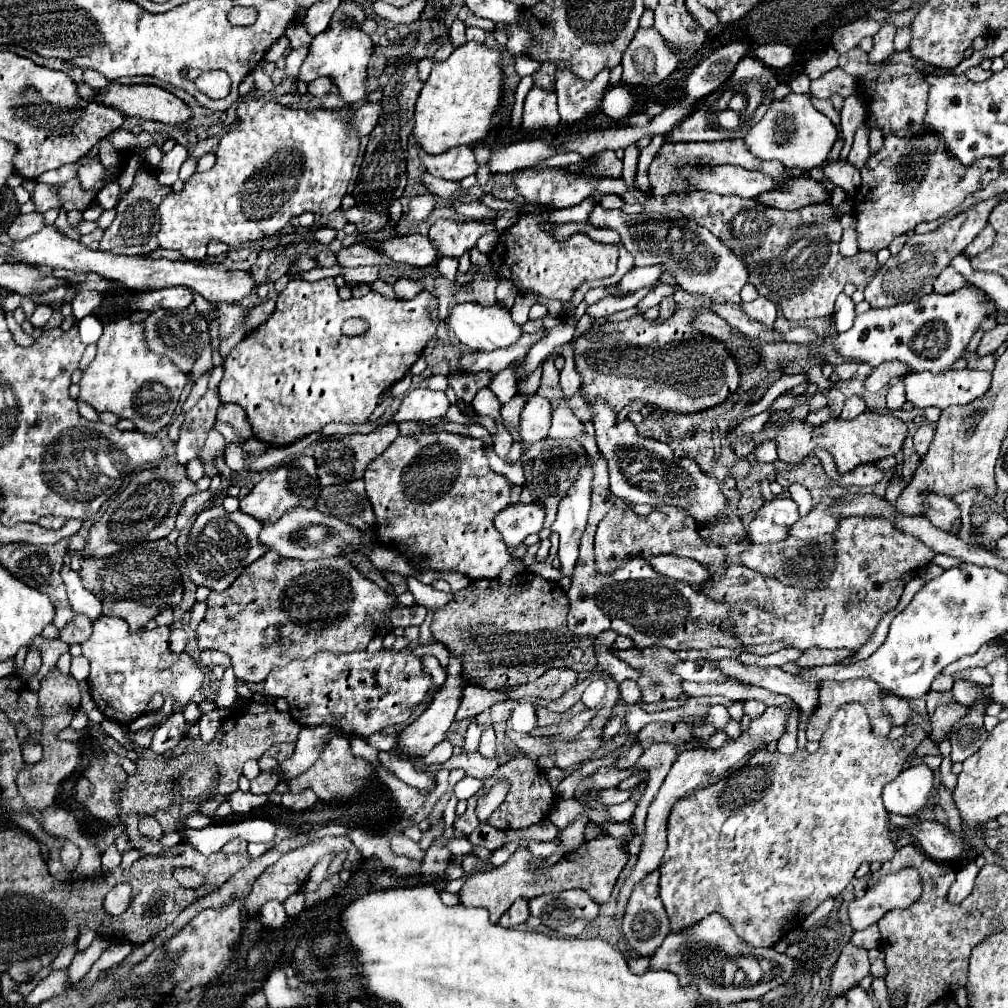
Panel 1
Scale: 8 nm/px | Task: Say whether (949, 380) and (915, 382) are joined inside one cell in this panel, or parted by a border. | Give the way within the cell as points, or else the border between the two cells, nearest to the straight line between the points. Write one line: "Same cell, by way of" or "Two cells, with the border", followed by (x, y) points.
Same cell, by way of (932, 383)

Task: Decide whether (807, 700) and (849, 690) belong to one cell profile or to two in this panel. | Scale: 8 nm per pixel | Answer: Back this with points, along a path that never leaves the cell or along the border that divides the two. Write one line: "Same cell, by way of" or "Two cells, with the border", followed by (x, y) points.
Two cells, with the border (808, 742), (807, 725), (808, 721), (812, 718), (812, 715), (816, 712), (816, 709), (819, 705), (819, 686)

